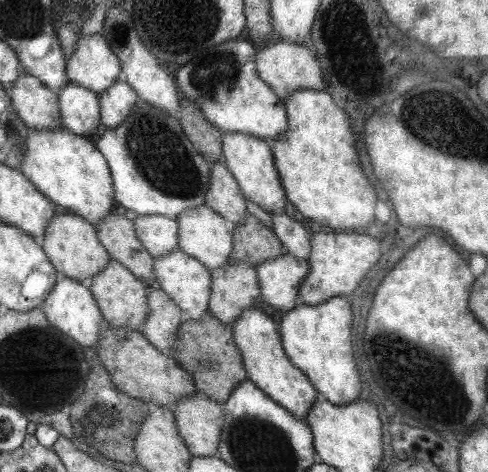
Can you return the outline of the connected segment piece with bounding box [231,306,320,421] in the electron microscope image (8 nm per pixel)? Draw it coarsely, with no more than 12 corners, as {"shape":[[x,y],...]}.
{"shape":[[271,316],[231,324],[247,380],[305,421],[320,399],[288,360]]}

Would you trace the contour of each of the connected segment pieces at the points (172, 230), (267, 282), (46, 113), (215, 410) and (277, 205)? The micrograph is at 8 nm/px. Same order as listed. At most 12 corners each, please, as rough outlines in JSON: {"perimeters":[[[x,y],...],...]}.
{"perimeters":[[[161,215],[132,220],[154,257],[177,247],[177,222]],[[283,252],[255,269],[261,301],[289,311],[309,274]],[[21,73],[7,90],[29,129],[62,128],[57,93]],[[201,393],[171,409],[191,456],[218,456],[223,409]],[[222,133],[222,161],[244,198],[283,213],[270,143]]]}

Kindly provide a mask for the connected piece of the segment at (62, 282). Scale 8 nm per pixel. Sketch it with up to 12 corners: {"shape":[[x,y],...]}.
{"shape":[[59,276],[39,307],[50,325],[93,346],[103,317],[87,283]]}

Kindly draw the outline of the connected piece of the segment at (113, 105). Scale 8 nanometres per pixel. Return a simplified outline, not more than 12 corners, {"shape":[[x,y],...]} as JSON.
{"shape":[[123,73],[101,96],[101,124],[121,124],[138,100]]}

